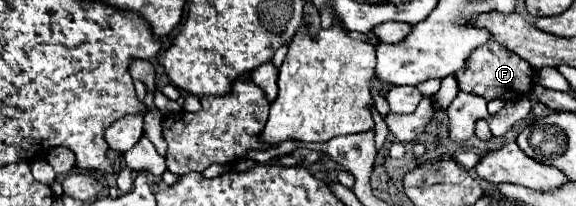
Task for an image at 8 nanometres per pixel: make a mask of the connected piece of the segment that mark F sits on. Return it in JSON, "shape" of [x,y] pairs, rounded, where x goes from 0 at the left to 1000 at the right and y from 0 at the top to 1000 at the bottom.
{"shape":[[[844,204],[844,214],[819,243],[806,330],[795,340],[788,359],[788,379],[792,379],[799,437],[833,456],[844,485],[858,485],[865,466],[872,466],[878,485],[896,485],[896,476],[920,447],[924,320],[906,301],[906,282],[899,282],[896,262],[885,262],[885,243],[872,243],[872,223],[858,223],[854,204]]]}

